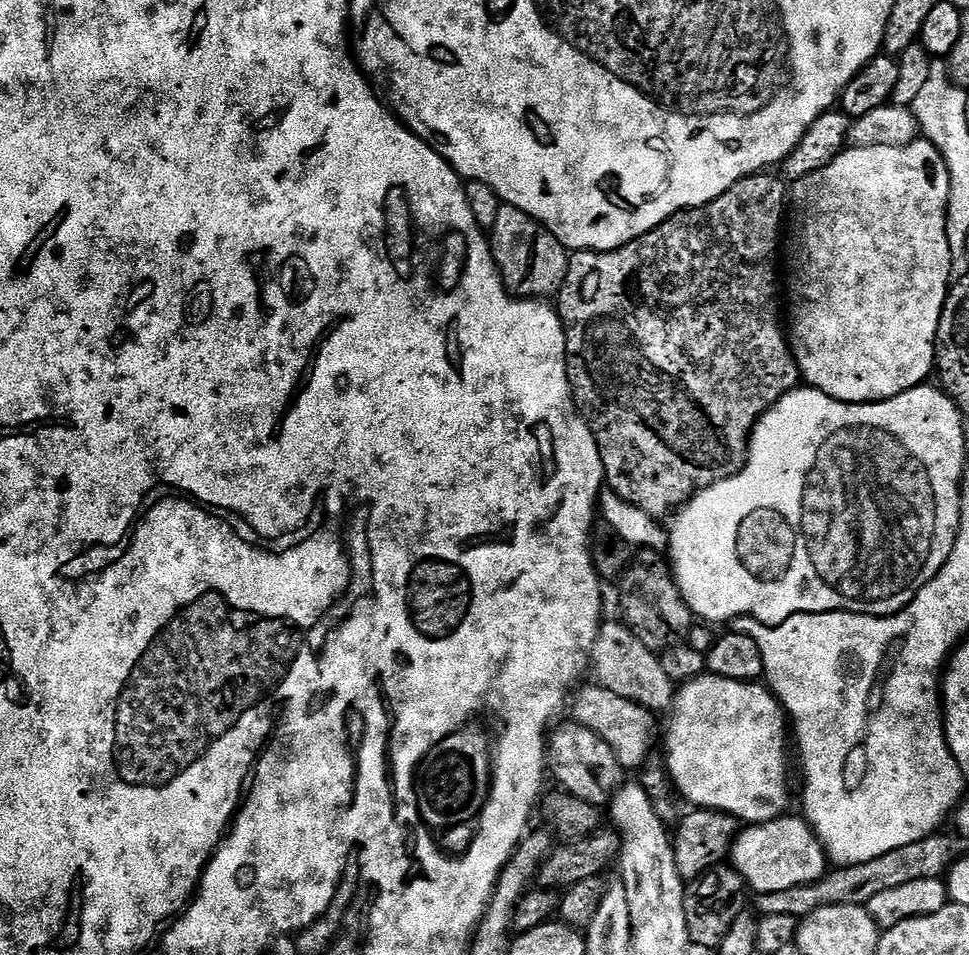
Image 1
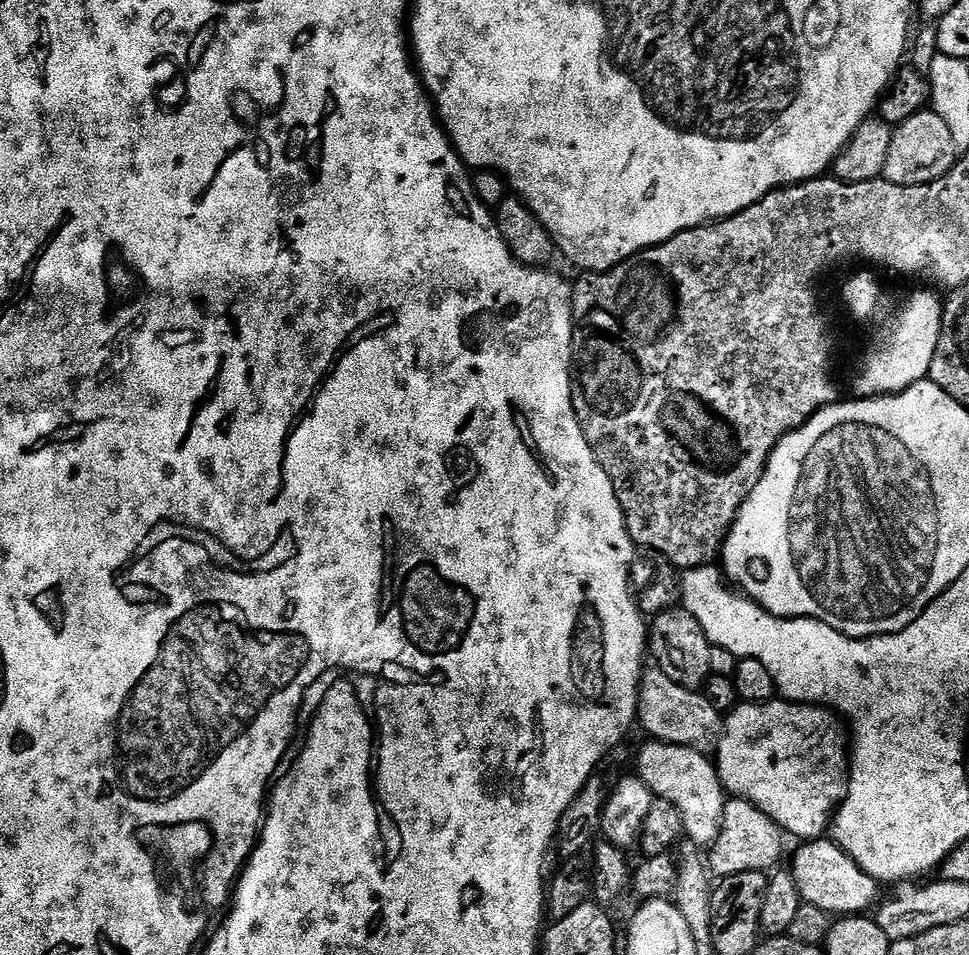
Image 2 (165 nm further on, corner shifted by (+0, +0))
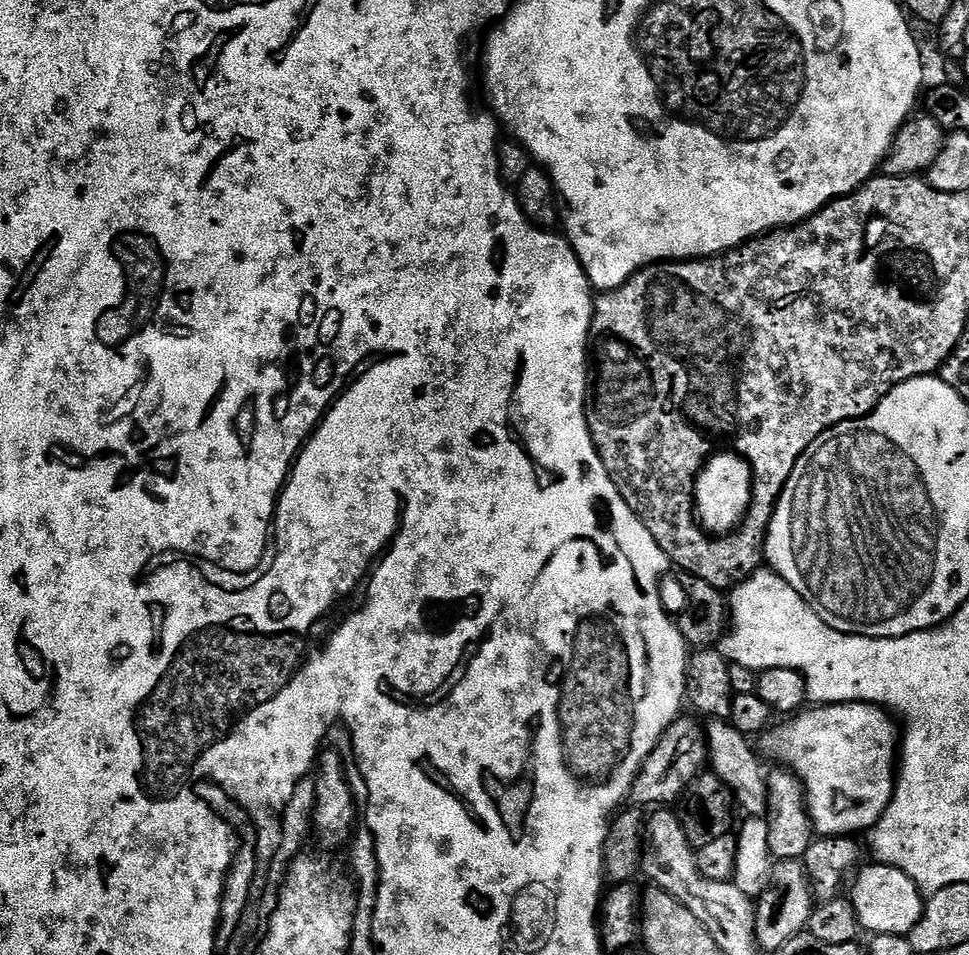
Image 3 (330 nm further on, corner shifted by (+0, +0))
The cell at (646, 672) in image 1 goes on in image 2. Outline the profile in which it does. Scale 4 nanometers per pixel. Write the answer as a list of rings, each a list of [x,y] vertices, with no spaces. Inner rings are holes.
[[[645,671],[640,685],[638,720],[641,725],[644,723],[645,730],[649,732],[647,735],[667,744],[681,744],[687,748],[711,745],[722,728],[722,714],[716,709],[715,703],[703,691],[682,686],[671,680],[667,671],[660,671]]]

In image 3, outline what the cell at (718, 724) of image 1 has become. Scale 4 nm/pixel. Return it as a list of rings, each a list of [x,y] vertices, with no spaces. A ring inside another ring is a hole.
[[[854,703],[854,704],[821,704],[819,706],[808,706],[808,707],[805,707],[803,710],[795,713],[795,715],[791,717],[791,720],[792,720],[792,724],[784,724],[781,726],[780,729],[777,730],[776,737],[774,737],[772,740],[772,748],[774,751],[776,751],[777,758],[781,760],[781,761],[780,760],[777,760],[777,761],[779,761],[781,765],[787,766],[790,769],[790,771],[793,772],[797,778],[799,778],[800,783],[803,784],[804,786],[804,798],[808,802],[808,817],[810,817],[812,820],[812,826],[814,829],[815,835],[820,838],[823,838],[825,836],[851,837],[853,834],[856,834],[852,832],[861,832],[861,834],[867,833],[869,830],[871,830],[873,826],[875,826],[878,823],[878,821],[880,821],[880,819],[882,818],[882,814],[886,810],[886,806],[892,800],[892,793],[896,791],[896,774],[898,771],[898,724],[897,724],[897,721],[893,719],[893,717],[889,715],[889,713],[885,711],[885,709],[877,705],[857,704],[857,703]]]

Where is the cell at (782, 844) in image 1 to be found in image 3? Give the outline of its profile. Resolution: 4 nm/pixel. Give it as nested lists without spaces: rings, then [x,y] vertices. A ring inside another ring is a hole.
[[[865,863],[855,873],[856,881],[855,876],[851,881],[853,884],[850,899],[854,906],[854,914],[858,914],[860,927],[865,933],[870,932],[873,937],[880,935],[907,937],[908,931],[920,921],[924,913],[925,897],[916,883],[902,870],[889,864],[871,863],[868,865]]]

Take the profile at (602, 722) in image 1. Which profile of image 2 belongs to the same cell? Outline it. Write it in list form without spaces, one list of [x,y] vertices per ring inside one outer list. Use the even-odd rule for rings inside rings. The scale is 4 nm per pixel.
[[[655,738],[640,748],[638,775],[646,782],[653,797],[670,802],[684,818],[687,839],[701,846],[711,846],[718,838],[724,818],[726,793],[715,763],[703,756],[700,748],[667,744]]]

